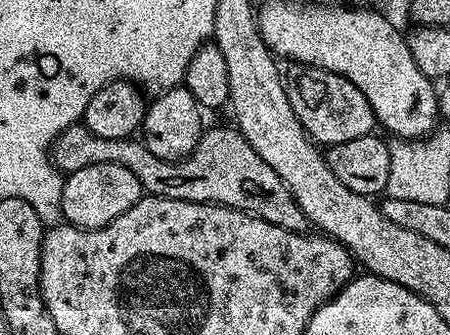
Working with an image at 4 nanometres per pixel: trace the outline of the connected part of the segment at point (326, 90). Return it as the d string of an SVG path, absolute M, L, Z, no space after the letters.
M293 64L284 77L286 99L290 99L290 107L294 107L294 115L302 123L308 136L320 147L331 147L338 143L346 143L350 139L369 136L378 122L366 95L337 73L325 69L316 69L313 65Z

